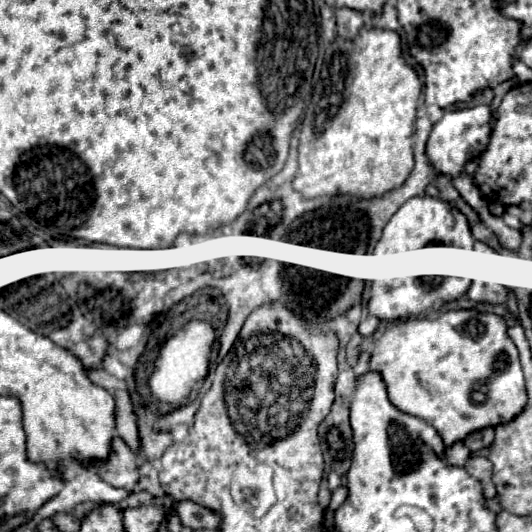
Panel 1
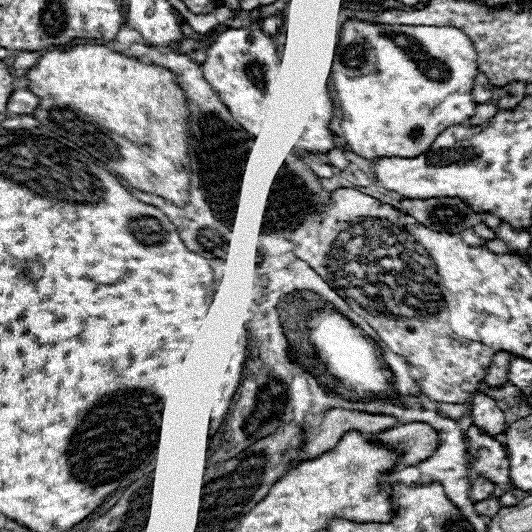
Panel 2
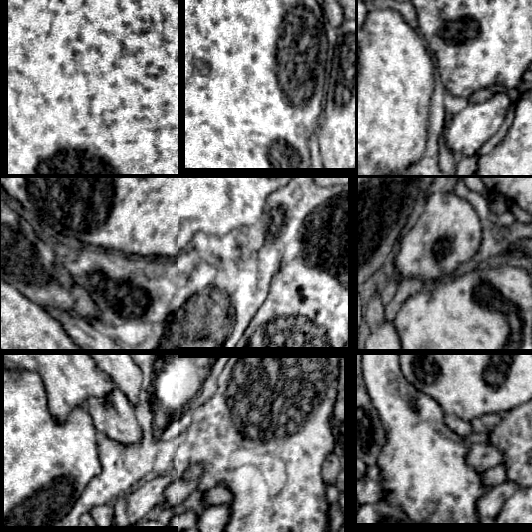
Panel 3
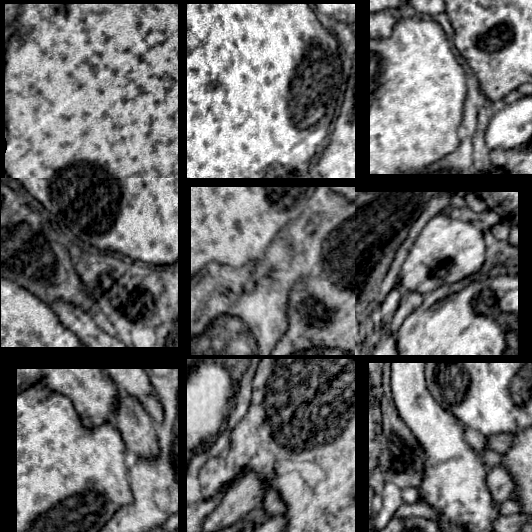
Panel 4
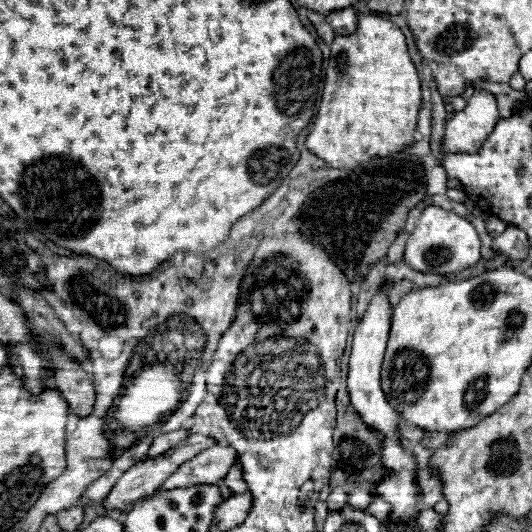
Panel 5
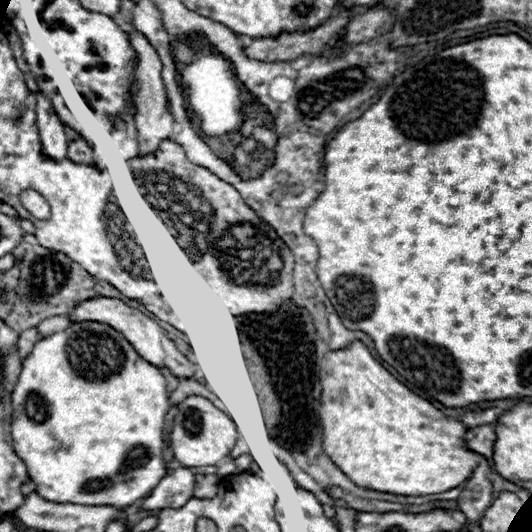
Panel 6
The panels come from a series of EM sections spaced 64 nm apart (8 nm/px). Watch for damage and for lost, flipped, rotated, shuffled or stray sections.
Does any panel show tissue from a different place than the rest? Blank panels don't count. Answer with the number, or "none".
none

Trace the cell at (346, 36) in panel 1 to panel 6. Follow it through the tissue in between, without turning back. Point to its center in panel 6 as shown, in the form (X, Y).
(480, 441)

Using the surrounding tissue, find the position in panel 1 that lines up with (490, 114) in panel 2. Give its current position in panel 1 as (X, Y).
(448, 459)

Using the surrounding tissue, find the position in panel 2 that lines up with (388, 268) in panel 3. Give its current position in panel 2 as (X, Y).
(306, 151)

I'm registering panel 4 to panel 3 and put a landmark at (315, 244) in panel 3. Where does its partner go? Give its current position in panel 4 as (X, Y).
(337, 271)

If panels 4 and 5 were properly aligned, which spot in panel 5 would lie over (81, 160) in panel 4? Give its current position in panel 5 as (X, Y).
(50, 153)

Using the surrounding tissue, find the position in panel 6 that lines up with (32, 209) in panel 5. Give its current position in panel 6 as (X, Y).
(441, 67)

